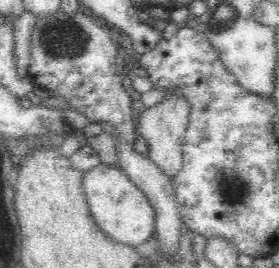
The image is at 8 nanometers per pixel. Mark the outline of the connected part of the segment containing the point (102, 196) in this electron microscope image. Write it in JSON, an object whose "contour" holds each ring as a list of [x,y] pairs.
{"contour":[[[100,163],[84,173],[82,189],[90,205],[90,216],[110,239],[137,248],[154,235],[154,209],[146,195],[128,178],[122,167]]]}

